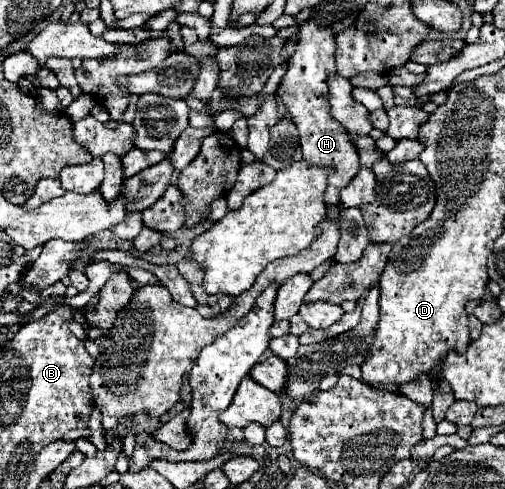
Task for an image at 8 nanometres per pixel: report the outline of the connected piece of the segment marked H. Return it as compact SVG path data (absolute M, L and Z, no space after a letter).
M302 23L300 25L300 47L296 49L294 57L288 61L286 75L282 77L276 97L284 103L288 109L298 133L300 133L300 147L302 147L302 157L308 165L324 165L324 167L334 167L336 177L328 179L328 189L324 195L326 207L334 207L340 203L340 189L346 187L354 175L360 169L360 159L358 159L358 149L354 141L350 139L350 133L342 123L338 123L330 115L330 103L328 103L328 75L336 73L336 63L334 63L334 35L332 31L320 29L316 23Z

